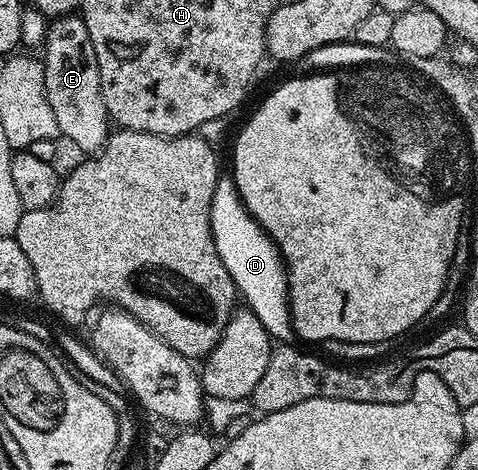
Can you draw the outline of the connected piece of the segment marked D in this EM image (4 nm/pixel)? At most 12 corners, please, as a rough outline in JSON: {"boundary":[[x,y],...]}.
{"boundary":[[235,177],[216,180],[219,257],[273,341],[293,343],[287,269],[245,207]]}

